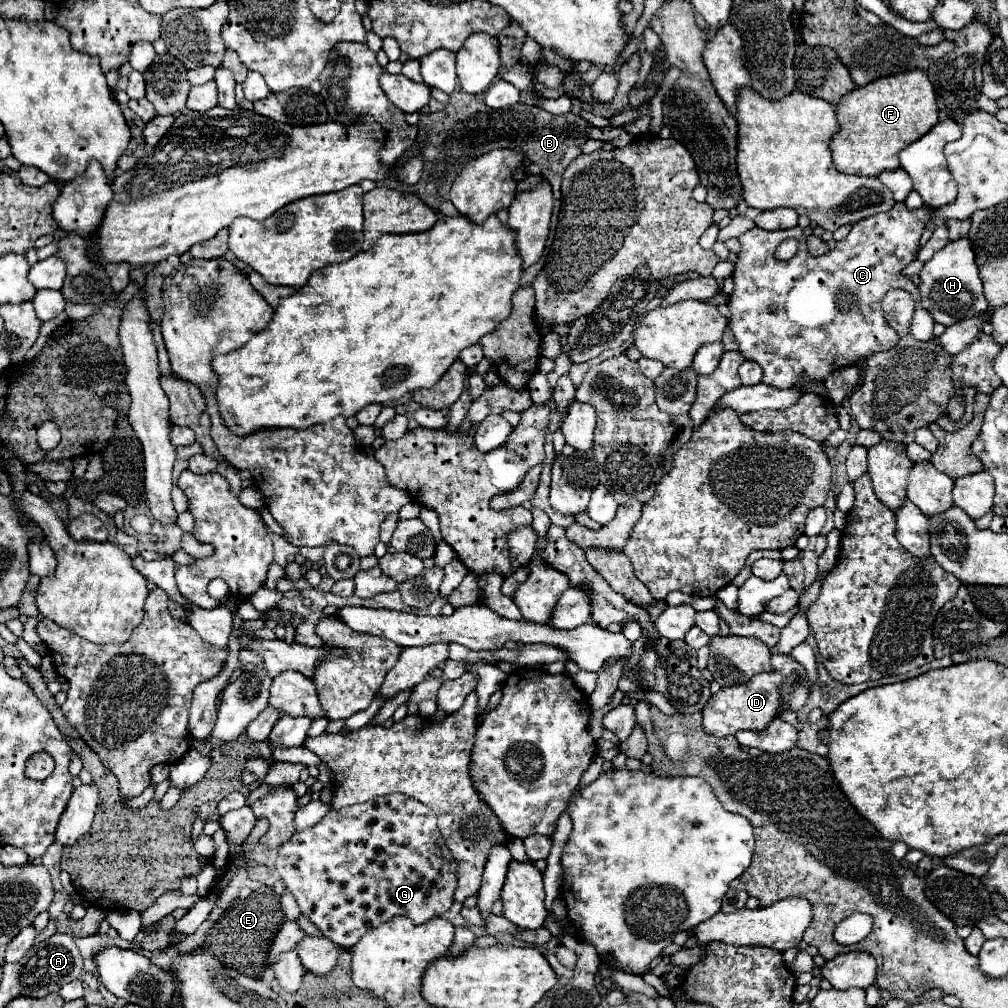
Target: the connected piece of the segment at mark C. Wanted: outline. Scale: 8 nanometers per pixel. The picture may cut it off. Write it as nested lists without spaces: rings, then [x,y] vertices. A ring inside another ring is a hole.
[[[895,202],[895,206],[889,212],[873,214],[865,220],[859,220],[853,224],[851,232],[847,234],[845,240],[837,242],[833,250],[829,250],[825,256],[811,256],[805,244],[805,234],[799,226],[791,230],[761,230],[761,228],[751,228],[745,234],[739,236],[741,242],[741,254],[735,264],[733,280],[735,280],[735,290],[729,296],[727,306],[731,308],[731,320],[729,328],[735,334],[735,340],[739,344],[739,352],[743,358],[757,362],[763,370],[763,382],[773,388],[797,388],[803,390],[803,382],[823,382],[829,374],[835,370],[841,370],[845,366],[857,364],[859,360],[865,360],[867,356],[883,350],[891,350],[899,342],[899,334],[887,324],[881,308],[883,296],[893,290],[893,288],[903,288],[911,292],[911,296],[917,302],[917,312],[913,316],[911,324],[911,334],[917,340],[931,340],[933,338],[933,320],[925,308],[921,308],[919,300],[919,290],[913,286],[913,280],[909,276],[901,276],[901,272],[917,258],[919,252],[919,238],[921,238],[921,224],[925,224],[925,216],[929,216],[929,210],[917,208],[917,212],[905,208],[903,202]],[[785,238],[797,238],[799,240],[799,252],[789,260],[781,262],[773,256],[775,248],[785,240]],[[771,306],[777,306],[777,312],[769,312]]]

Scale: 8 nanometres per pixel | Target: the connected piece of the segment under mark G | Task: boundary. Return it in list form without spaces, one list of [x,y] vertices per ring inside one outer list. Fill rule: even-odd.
[[[389,794],[389,796],[381,796],[363,804],[355,804],[355,806],[347,806],[341,810],[329,810],[325,814],[325,818],[321,822],[317,822],[311,828],[305,828],[301,832],[295,832],[293,838],[289,842],[285,842],[279,848],[279,856],[277,856],[277,872],[283,878],[287,890],[295,896],[299,910],[303,916],[307,916],[311,920],[311,924],[315,924],[323,936],[327,936],[331,942],[335,942],[341,948],[351,948],[353,944],[357,944],[357,940],[367,932],[373,930],[375,926],[379,926],[381,922],[387,922],[393,916],[407,916],[413,920],[413,924],[423,924],[425,920],[437,918],[443,912],[447,912],[453,904],[453,892],[457,888],[457,862],[453,858],[453,854],[449,852],[445,838],[441,836],[439,828],[437,828],[437,816],[433,816],[433,810],[427,808],[425,804],[421,804],[419,800],[413,800],[409,796],[403,794]]]

